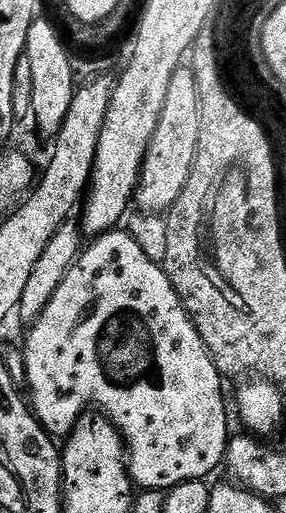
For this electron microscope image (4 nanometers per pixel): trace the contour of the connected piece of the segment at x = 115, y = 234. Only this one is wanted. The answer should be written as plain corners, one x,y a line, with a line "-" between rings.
113,229
104,235
95,236
92,243
81,250
80,256
70,273
58,285
58,293
46,305
46,309
40,314
39,318
31,326
26,345
24,344
23,353
26,367
26,387
32,390
32,399
30,395
30,407
41,427
53,437
67,437
71,435
73,427
89,409
99,409
107,418
116,424
120,430
121,436
126,444
130,454
127,456
128,469
132,476
133,484
137,488
146,491
161,491
167,493
173,487
182,485
186,481
207,480
208,474
216,466
225,462
228,453
228,440
230,430
228,431
228,407
224,404
224,383
220,371
214,365
212,355
208,352
208,347
204,344
196,323
192,320
184,307
184,302
180,300
180,294
176,291
176,286
170,281
170,277
164,272
161,264
150,261
146,253
142,251
142,245
127,230

